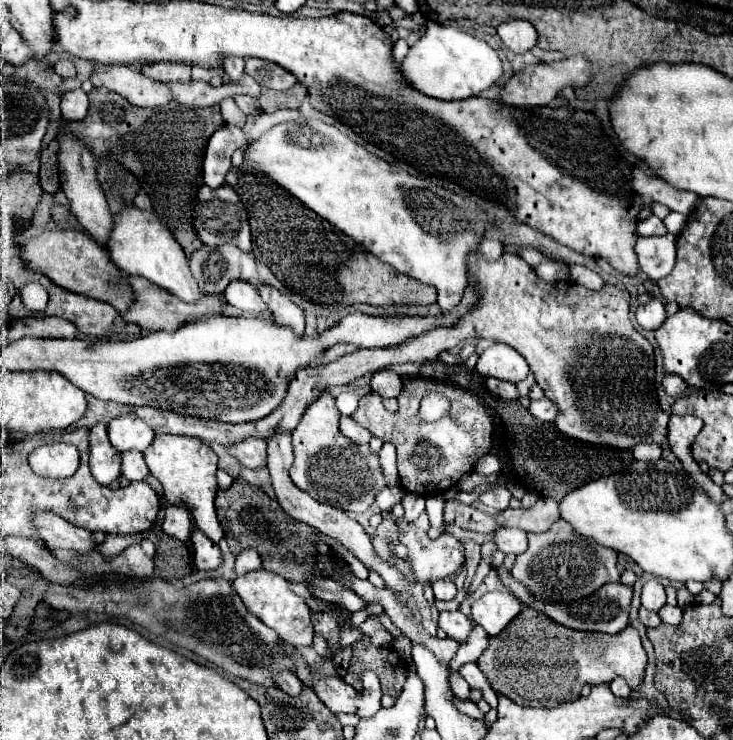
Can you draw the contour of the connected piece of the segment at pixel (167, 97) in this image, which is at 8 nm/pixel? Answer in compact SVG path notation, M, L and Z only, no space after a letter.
M117 65L109 71L95 69L91 75L91 81L95 87L107 87L109 91L119 93L131 105L137 105L137 107L161 107L173 99L169 83L153 81L143 73L123 65L121 67Z

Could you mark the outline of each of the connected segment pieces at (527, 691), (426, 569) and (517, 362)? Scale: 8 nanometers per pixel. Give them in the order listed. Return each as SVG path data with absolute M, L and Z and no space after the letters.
M523 607L521 613L499 635L491 637L489 649L477 661L477 667L483 671L493 691L509 697L513 703L523 707L555 707L567 701L575 701L585 683L589 685L611 683L615 677L623 677L631 689L637 689L643 683L645 665L647 665L647 653L641 645L635 627L627 625L617 635L605 635L595 631L573 631L565 625L555 623L553 619L531 607Z
M407 527L403 535L395 531L393 539L397 543L407 545L409 549L407 563L411 565L415 579L421 585L451 577L465 563L463 543L447 531L437 539L429 539L425 531Z
M495 343L483 355L479 355L475 369L483 377L497 377L511 383L523 381L529 373L527 361L505 343Z

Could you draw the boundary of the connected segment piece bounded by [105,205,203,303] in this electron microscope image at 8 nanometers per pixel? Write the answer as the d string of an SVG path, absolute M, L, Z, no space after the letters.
M127 205L119 213L115 213L113 231L109 233L105 249L109 253L109 259L127 275L141 275L147 281L185 299L187 303L193 303L203 295L189 271L187 257L181 245L175 241L169 227L159 221L155 211L143 211L135 205Z

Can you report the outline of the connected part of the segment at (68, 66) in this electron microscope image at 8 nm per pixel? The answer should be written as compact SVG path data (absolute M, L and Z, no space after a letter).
M59 59L53 69L55 69L55 73L59 73L65 79L67 77L75 77L75 65L69 59Z

